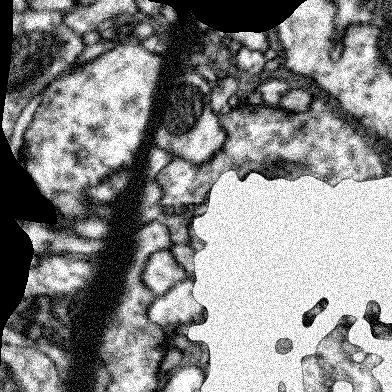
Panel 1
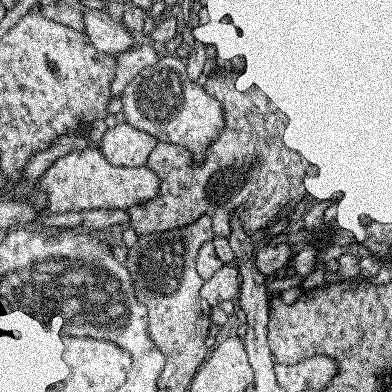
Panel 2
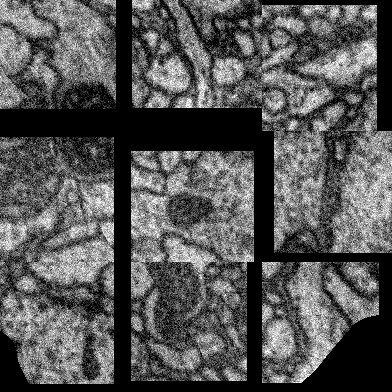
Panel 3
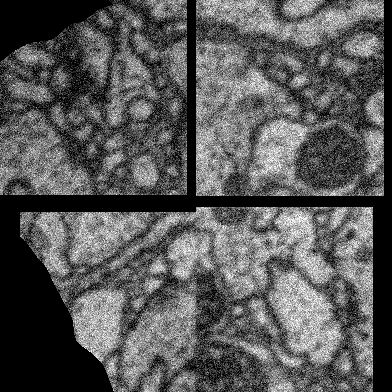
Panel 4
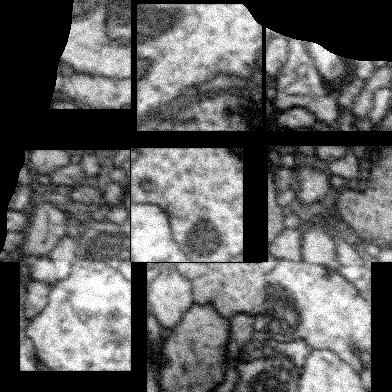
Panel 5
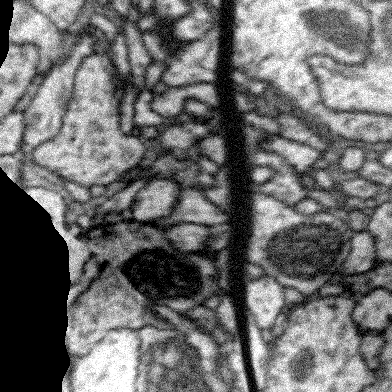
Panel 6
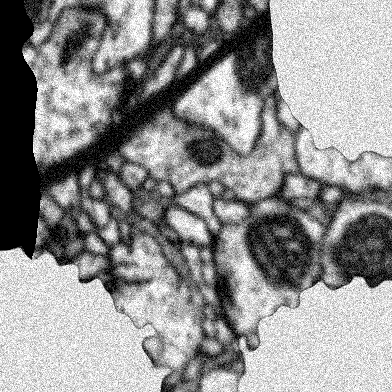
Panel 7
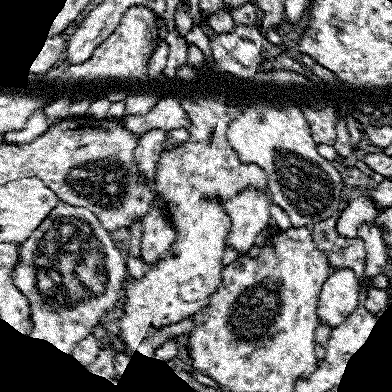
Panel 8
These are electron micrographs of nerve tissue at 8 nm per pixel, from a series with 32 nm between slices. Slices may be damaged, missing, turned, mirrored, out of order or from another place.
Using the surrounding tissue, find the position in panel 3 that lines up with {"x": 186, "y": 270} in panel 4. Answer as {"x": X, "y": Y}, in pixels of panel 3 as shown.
{"x": 156, "y": 77}

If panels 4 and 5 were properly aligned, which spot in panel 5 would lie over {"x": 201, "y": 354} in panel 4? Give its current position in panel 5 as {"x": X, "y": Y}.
{"x": 269, "y": 357}

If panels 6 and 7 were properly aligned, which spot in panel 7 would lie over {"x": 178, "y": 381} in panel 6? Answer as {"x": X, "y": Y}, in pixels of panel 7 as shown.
{"x": 380, "y": 260}

